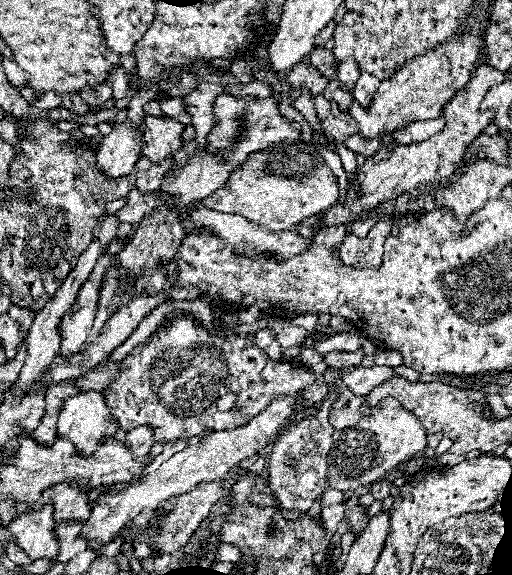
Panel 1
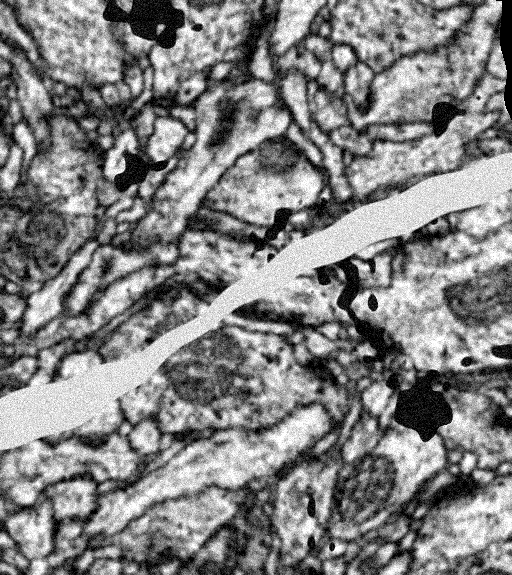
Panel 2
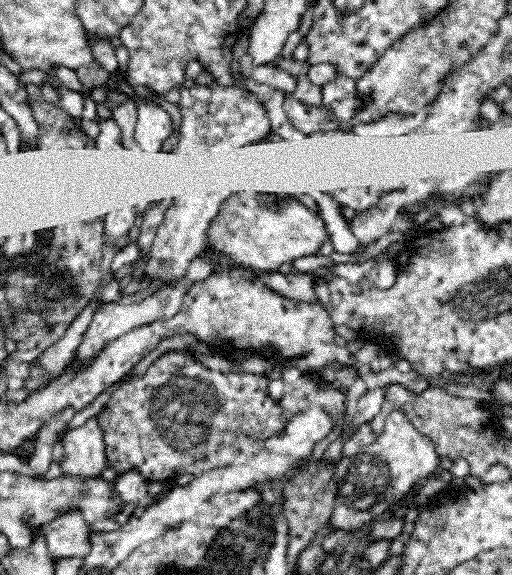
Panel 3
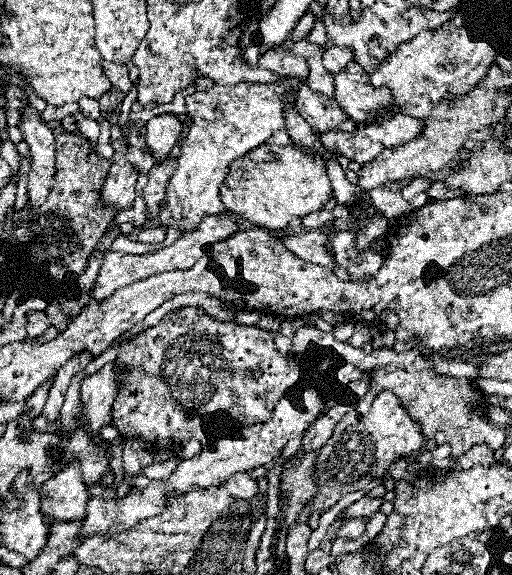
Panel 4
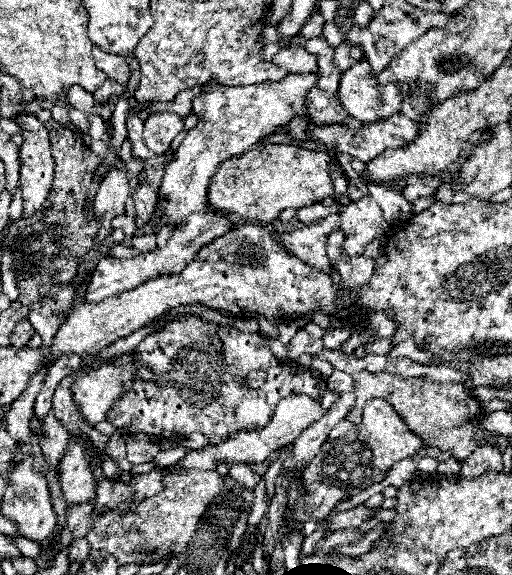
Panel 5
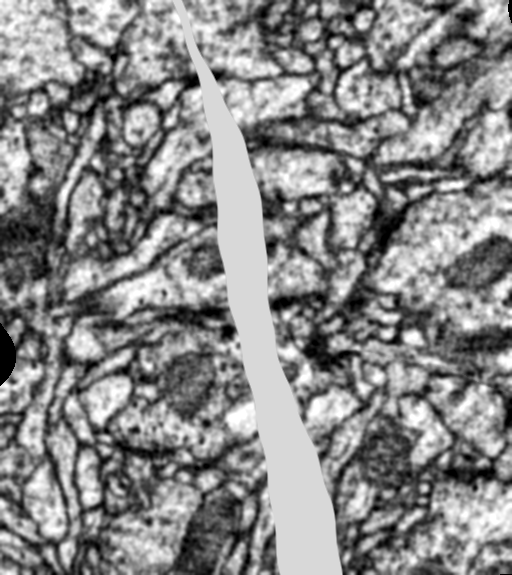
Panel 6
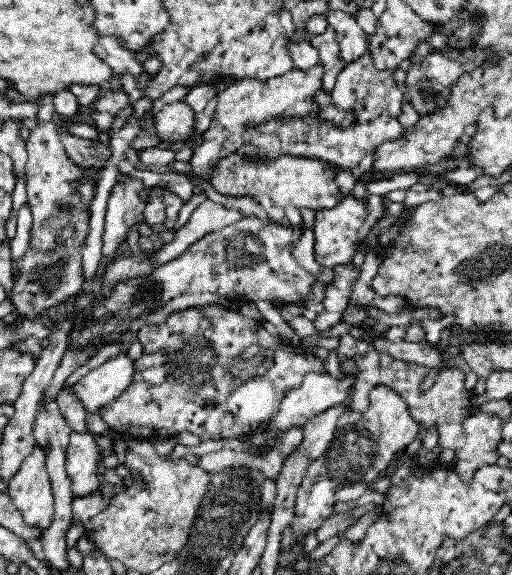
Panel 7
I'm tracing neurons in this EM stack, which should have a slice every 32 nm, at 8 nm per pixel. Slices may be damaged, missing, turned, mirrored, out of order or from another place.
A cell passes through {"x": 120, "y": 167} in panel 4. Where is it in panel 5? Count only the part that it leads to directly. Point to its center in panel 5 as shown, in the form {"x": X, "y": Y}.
{"x": 110, "y": 202}

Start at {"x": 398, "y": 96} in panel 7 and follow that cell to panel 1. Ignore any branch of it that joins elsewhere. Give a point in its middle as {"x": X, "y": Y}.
{"x": 364, "y": 93}

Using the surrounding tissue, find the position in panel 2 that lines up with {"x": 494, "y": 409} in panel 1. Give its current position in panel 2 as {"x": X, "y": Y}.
{"x": 508, "y": 413}

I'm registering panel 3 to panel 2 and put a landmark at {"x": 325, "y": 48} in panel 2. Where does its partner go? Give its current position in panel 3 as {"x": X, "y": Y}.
{"x": 299, "y": 71}

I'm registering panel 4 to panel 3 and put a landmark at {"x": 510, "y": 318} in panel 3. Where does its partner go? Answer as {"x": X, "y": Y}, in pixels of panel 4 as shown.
{"x": 506, "y": 293}

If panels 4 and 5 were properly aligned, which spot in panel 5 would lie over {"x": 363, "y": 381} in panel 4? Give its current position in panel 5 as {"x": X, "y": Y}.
{"x": 354, "y": 389}

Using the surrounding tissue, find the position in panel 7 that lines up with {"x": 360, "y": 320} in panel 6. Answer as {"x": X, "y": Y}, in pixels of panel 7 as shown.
{"x": 365, "y": 322}

